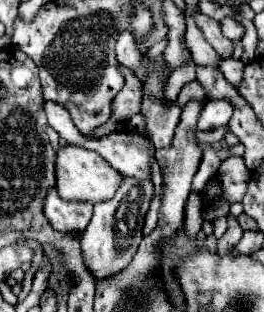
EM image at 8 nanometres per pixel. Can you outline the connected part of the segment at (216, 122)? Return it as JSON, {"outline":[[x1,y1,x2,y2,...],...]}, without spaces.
{"outline":[[219,99,219,101,207,101,207,105,203,107,201,111,201,117,199,117,199,131,213,131,213,129,219,129,223,125,227,125,233,117,233,105]]}

